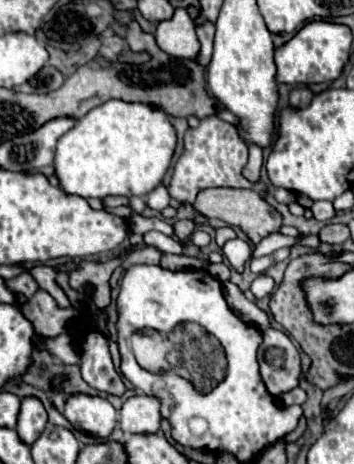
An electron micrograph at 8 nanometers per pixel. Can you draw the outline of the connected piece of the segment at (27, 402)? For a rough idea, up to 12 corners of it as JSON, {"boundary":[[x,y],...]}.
{"boundary":[[34,395],[22,397],[18,425],[28,445],[44,431],[48,415]]}

